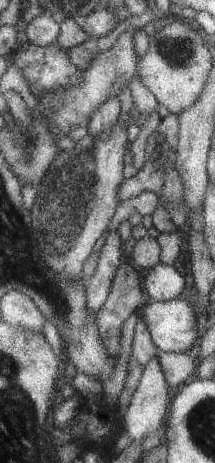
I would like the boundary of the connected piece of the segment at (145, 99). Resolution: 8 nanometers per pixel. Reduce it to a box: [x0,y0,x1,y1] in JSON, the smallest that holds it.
[127,75,163,169]

